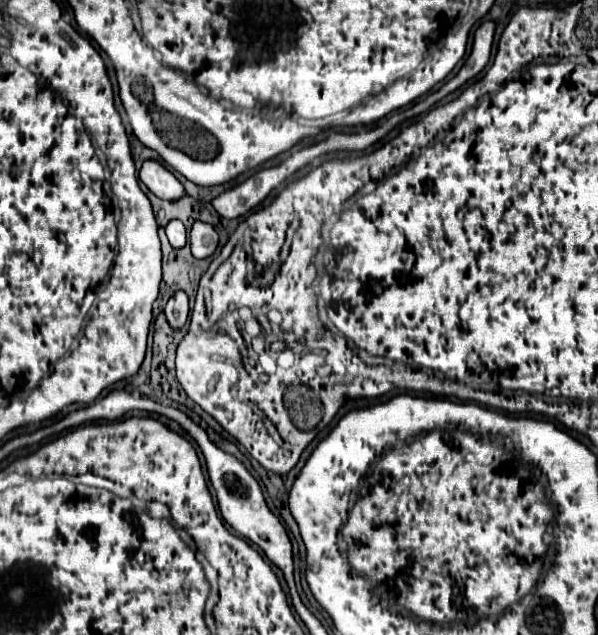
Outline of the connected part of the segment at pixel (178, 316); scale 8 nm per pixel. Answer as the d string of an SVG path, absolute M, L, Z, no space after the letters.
M177 291L165 305L165 315L171 323L171 327L183 327L189 315L189 299L185 291Z

